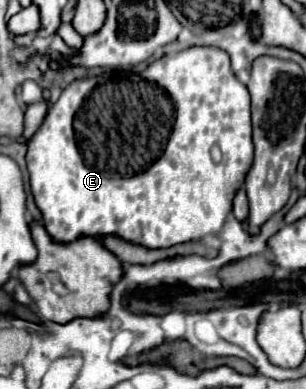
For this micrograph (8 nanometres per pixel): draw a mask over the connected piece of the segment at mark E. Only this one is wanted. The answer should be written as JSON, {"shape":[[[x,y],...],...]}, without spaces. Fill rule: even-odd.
{"shape":[[[188,48],[174,56],[164,56],[152,62],[144,72],[130,74],[128,72],[108,72],[100,78],[76,80],[72,82],[60,96],[60,100],[48,110],[42,126],[30,138],[28,144],[28,172],[30,172],[30,186],[36,200],[36,206],[42,210],[42,222],[48,234],[58,242],[74,242],[80,236],[104,236],[116,234],[128,242],[142,244],[146,248],[168,248],[180,242],[190,242],[202,236],[216,236],[222,230],[222,224],[232,208],[232,198],[236,190],[242,186],[244,176],[252,164],[252,126],[250,126],[250,94],[244,84],[240,84],[230,70],[230,58],[220,48]],[[218,144],[222,150],[222,160],[216,164],[210,158],[210,146]]]}

